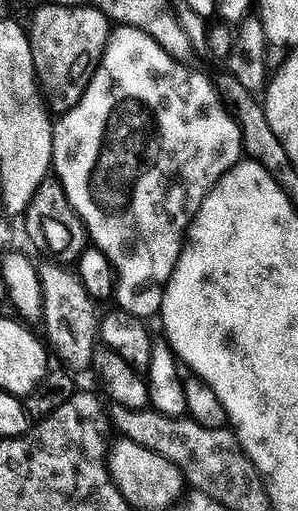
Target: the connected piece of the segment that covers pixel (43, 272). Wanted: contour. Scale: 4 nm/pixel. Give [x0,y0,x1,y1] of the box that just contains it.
[38,261,100,393]

